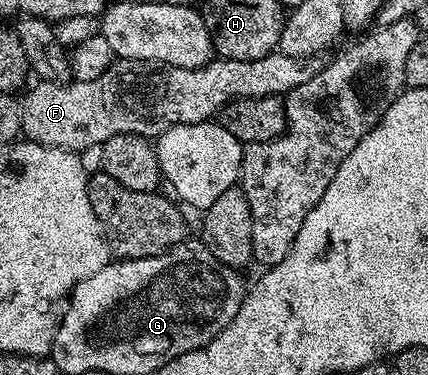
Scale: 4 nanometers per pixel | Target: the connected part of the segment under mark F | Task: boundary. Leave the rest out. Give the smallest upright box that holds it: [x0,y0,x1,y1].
[20,53,316,153]

